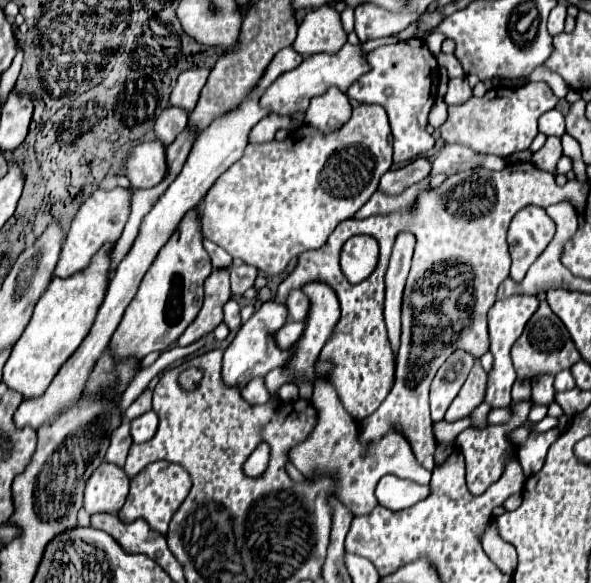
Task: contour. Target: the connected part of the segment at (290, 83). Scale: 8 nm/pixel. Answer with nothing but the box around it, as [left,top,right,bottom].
[259,43,369,117]

